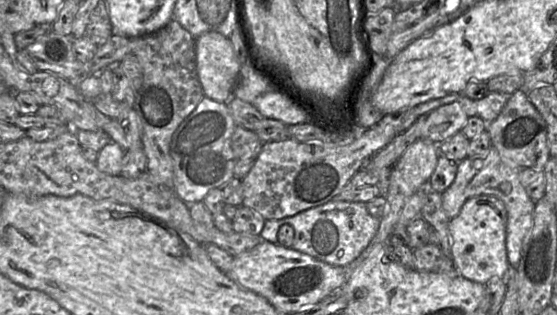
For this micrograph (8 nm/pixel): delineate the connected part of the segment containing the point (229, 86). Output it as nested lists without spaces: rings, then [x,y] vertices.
[[[218,32],[195,38],[197,74],[204,96],[227,103],[238,81],[240,64],[231,41]]]

